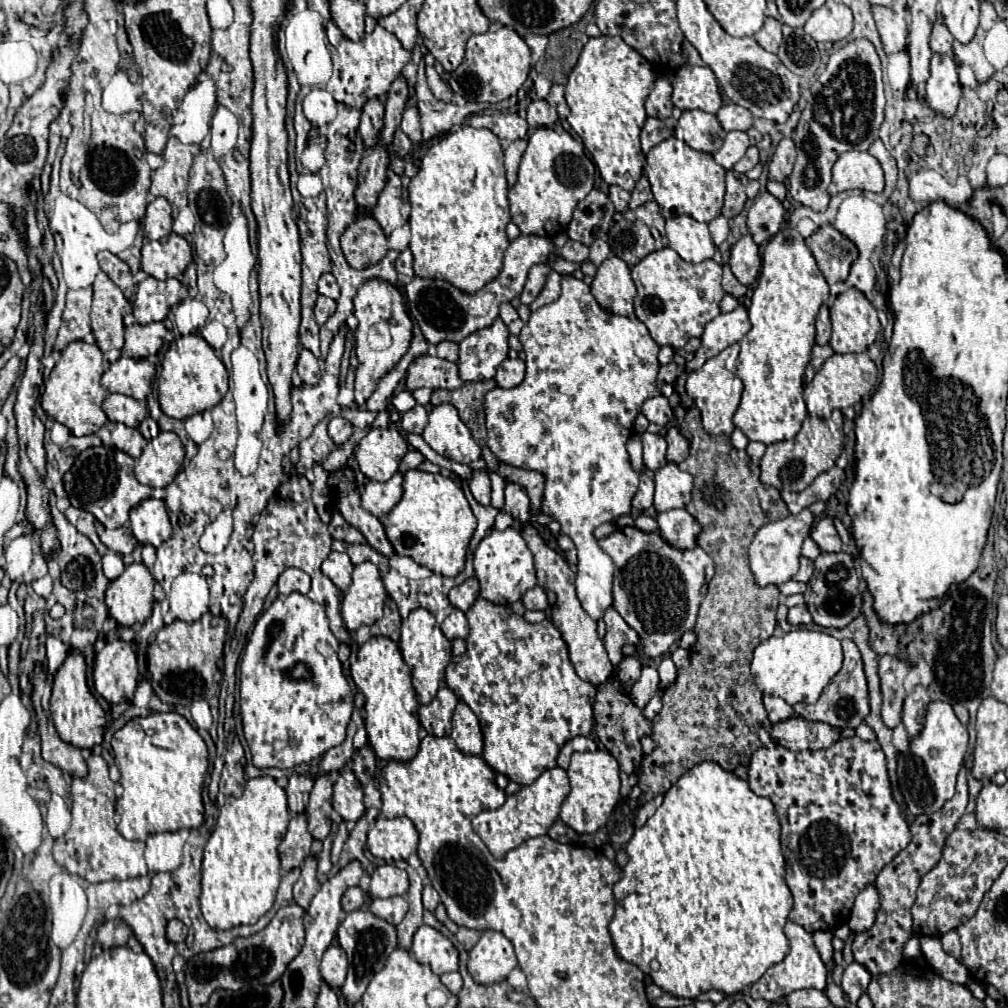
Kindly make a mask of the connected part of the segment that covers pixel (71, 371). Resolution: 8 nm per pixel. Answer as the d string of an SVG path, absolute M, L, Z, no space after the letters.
M73 341L61 351L59 363L53 367L49 381L45 383L45 393L41 395L41 407L49 417L63 423L75 437L93 435L107 421L101 403L109 395L109 391L101 385L103 375L103 355L97 345L89 345L85 341Z

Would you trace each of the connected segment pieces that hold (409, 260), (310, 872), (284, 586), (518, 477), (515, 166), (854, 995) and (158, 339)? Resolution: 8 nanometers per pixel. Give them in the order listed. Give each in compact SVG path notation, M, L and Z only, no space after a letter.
M409 249L401 251L399 257L397 257L397 261L395 261L395 267L397 267L397 273L413 277L413 253Z
M309 855L305 859L305 863L301 865L301 877L295 883L295 887L293 887L295 903L303 911L307 911L309 909L309 903L311 903L313 895L319 891L319 887L321 887L321 883L317 881L317 861L313 859L313 855Z
M289 567L289 569L285 569L279 575L277 587L279 587L279 593L281 595L289 595L293 591L299 591L299 593L307 595L309 589L311 589L311 579L309 579L309 575L305 571L295 569L295 567Z
M501 463L499 467L499 475L507 481L515 481L519 483L521 487L527 489L529 493L529 499L531 499L531 509L533 513L539 513L539 507L541 507L541 497L543 497L543 483L545 483L545 477L537 471L523 471L523 469L515 469L515 467L509 467L505 463Z
M517 139L513 143L507 145L505 149L505 169L507 169L507 183L513 187L517 183L517 171L519 171L519 161L521 161L521 155L527 147L527 141L525 139Z
M851 963L851 965L845 967L843 981L841 981L841 989L843 989L845 997L851 1003L857 1003L859 997L867 991L869 981L871 981L869 971L865 971L865 967L861 967L859 963Z
M149 323L149 325L129 325L125 329L125 347L123 353L133 359L143 359L149 355L155 355L163 339L167 335L167 329L163 323Z

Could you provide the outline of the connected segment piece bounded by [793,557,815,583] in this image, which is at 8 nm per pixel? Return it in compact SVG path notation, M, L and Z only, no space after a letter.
M801 557L801 567L799 567L799 571L793 575L793 579L795 579L795 581L803 581L803 583L807 583L807 581L813 577L813 569L815 569L813 561Z

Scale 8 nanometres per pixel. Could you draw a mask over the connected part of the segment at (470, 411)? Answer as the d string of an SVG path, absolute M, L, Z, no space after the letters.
M493 379L491 381L477 381L477 383L471 381L471 383L465 383L461 389L455 389L455 391L435 391L433 399L431 399L433 405L451 403L459 411L461 421L471 429L473 439L483 449L483 459L491 471L497 471L499 461L489 451L489 447L485 445L487 443L487 429L485 429L483 401L485 401L485 395L495 387L497 387L497 383Z

